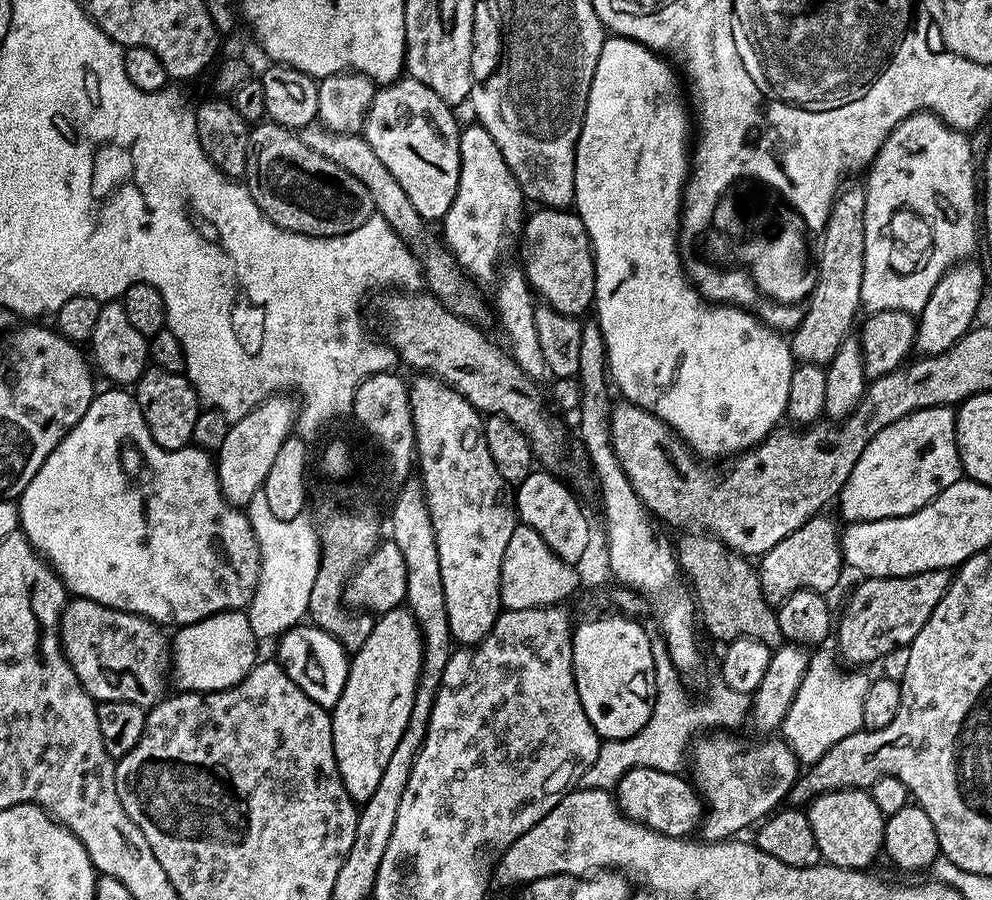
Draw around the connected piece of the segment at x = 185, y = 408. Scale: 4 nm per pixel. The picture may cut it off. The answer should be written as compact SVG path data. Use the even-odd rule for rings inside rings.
M149 366L136 381L134 395L142 410L142 418L146 418L146 426L154 442L158 442L158 446L162 446L169 452L187 448L192 444L194 422L198 422L202 401L196 395L196 387L188 381L184 372L171 372Z

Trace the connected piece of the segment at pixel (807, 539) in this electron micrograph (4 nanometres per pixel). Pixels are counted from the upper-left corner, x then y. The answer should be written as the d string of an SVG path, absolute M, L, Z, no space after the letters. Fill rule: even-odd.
M828 514L812 516L794 534L782 538L778 546L764 553L758 560L758 571L762 582L762 594L766 602L778 606L798 590L814 590L831 593L831 588L840 580L840 568L845 567L844 556L840 552L840 532L838 524Z

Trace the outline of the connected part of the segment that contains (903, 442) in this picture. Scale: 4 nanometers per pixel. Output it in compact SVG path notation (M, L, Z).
M943 404L898 418L862 450L858 466L840 491L838 505L848 522L877 520L914 514L922 510L946 486L961 479L960 455L956 441L956 408Z

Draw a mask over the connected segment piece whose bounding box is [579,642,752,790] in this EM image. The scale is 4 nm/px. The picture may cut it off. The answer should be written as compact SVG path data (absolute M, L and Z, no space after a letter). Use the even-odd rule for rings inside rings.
M663 642L657 643L652 653L656 671L656 701L650 722L646 722L643 730L630 738L604 740L598 750L598 758L594 758L594 766L586 770L579 787L615 789L618 781L635 768L653 768L663 772L679 773L680 763L683 760L685 763L686 749L693 739L694 732L698 734L703 730L736 730L743 720L745 723L749 719L752 710L752 696L749 693L730 690L720 682L713 690L708 704L691 704L687 694L684 693L684 684L680 681L683 680L682 673L677 670L670 658L667 645Z

